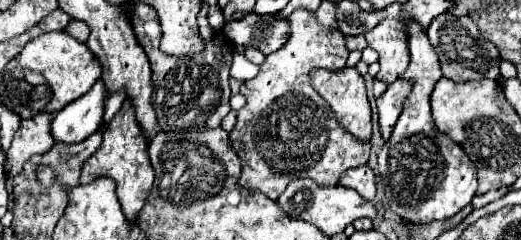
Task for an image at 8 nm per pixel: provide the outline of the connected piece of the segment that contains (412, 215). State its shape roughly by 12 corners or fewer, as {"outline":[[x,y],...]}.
{"outline":[[408,22],[412,80],[380,150],[390,208],[412,224],[458,214],[476,168],[436,132],[438,56]]}

